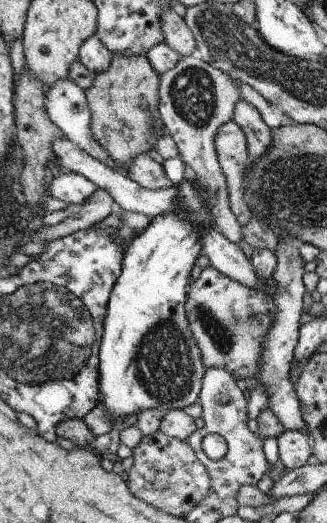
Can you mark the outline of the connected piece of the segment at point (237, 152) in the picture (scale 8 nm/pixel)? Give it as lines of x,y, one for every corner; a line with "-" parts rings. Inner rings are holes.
234,120
228,121
218,129
214,143
220,167
226,178
230,209
241,227
244,227
254,217
244,199
244,173
250,164
244,132

